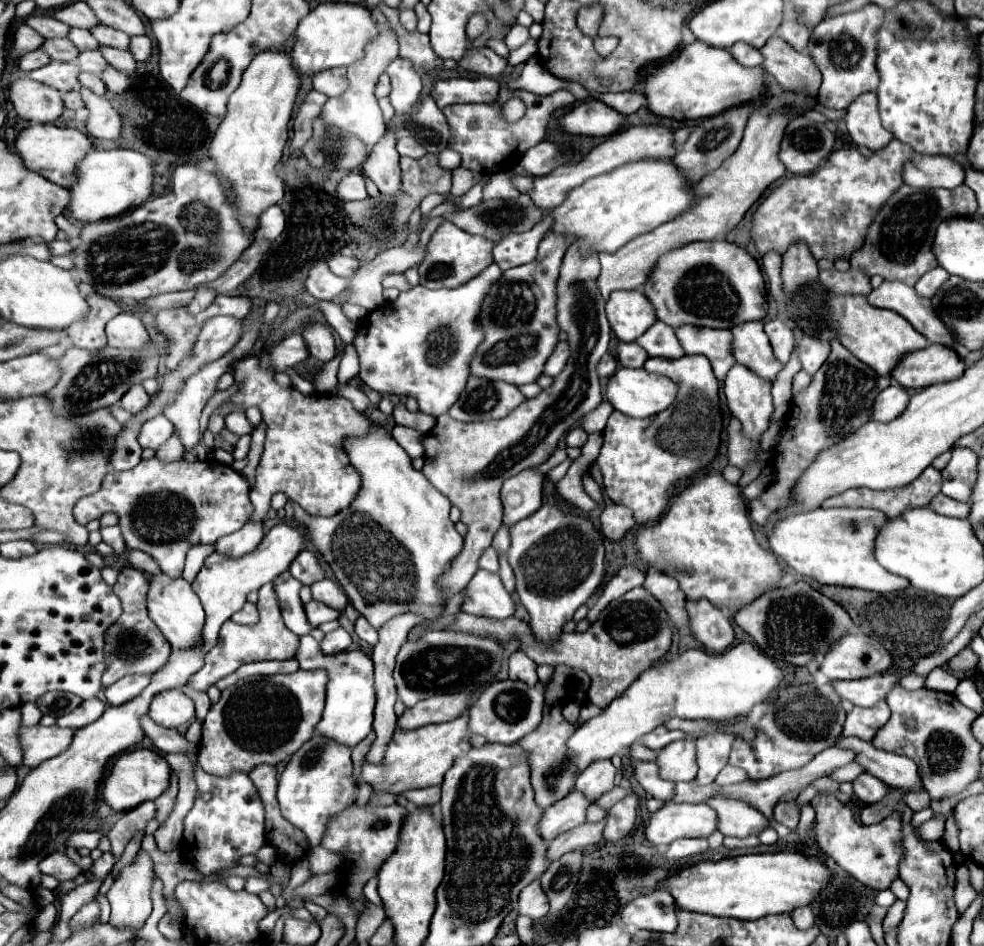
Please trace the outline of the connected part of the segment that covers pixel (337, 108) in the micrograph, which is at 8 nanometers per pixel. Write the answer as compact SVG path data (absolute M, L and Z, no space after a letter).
M391 27L379 31L379 35L373 41L369 41L369 45L365 47L363 59L359 59L357 63L347 67L347 77L349 77L347 93L341 95L339 99L327 99L327 103L321 111L325 123L331 123L343 131L353 133L353 135L359 135L359 139L363 139L369 147L373 147L387 131L387 125L383 121L381 109L375 99L375 83L377 83L379 75L385 71L387 63L391 59L395 59L397 55L399 55L399 43L397 43L395 31Z

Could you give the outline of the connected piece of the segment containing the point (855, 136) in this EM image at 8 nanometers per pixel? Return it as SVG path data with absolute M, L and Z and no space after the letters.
M873 91L859 95L849 107L845 115L847 133L855 145L863 145L871 151L885 147L893 135L881 125L877 111L877 95Z

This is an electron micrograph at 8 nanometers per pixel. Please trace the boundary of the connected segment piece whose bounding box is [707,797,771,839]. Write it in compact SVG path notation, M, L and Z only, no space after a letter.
M715 797L707 799L707 803L719 813L719 831L723 835L743 839L749 835L759 835L763 829L771 827L771 821L753 807L747 807L747 803L731 803Z

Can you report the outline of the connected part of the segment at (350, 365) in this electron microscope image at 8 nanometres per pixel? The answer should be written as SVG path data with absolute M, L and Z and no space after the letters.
M347 345L345 347L345 355L343 355L343 359L341 359L341 365L339 365L339 383L337 383L337 387L329 393L329 395L333 395L333 397L337 397L337 391L339 391L339 387L343 387L351 377L355 377L359 373L359 357L357 357L357 351L355 351L355 347L353 345Z

